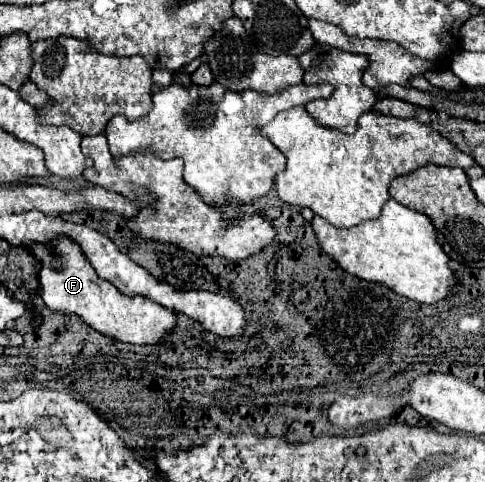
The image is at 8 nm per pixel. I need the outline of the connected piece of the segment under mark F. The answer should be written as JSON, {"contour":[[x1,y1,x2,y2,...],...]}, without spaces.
{"contour":[[59,235,51,243,31,243,27,249,41,265,39,291,51,311,75,313,95,331,135,345,159,343,163,335,175,327,175,313,167,307,141,295,129,297,121,293,113,283,97,277,91,263,81,253,81,247,67,235]]}

